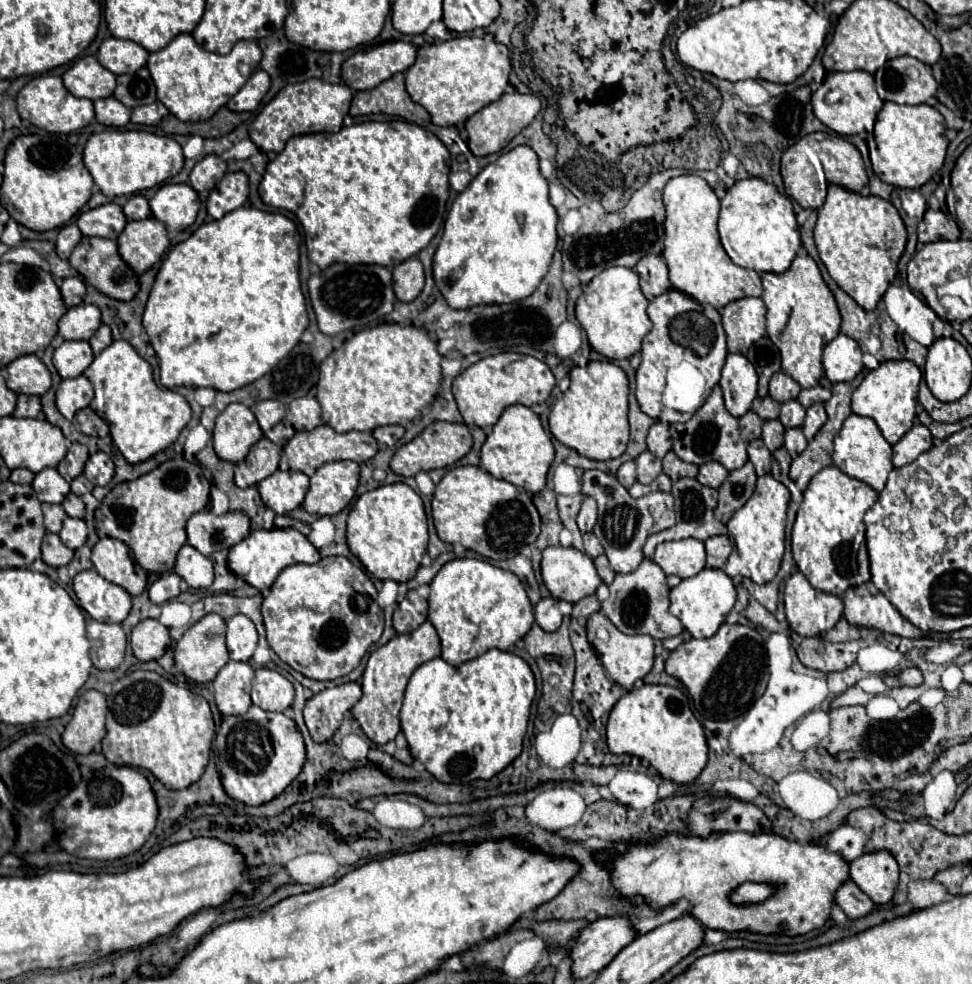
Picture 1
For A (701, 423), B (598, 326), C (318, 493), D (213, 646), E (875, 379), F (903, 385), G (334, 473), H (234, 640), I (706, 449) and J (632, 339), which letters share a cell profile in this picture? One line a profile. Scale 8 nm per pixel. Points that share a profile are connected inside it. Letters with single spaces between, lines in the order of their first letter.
A I
B J
C G
D
E F
H

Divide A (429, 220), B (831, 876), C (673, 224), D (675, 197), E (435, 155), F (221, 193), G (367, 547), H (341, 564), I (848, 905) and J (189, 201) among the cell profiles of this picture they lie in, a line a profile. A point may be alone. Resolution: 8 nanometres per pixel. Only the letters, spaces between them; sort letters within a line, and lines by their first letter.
A E
B
C D
F
G
H
I
J

